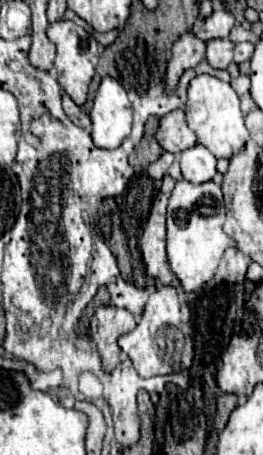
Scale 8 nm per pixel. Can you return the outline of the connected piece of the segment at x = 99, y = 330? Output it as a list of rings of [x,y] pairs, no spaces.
[[[99,306],[91,320],[91,340],[99,348],[103,372],[113,372],[121,362],[121,350],[117,346],[119,336],[135,330],[135,318],[131,312],[115,306]]]

